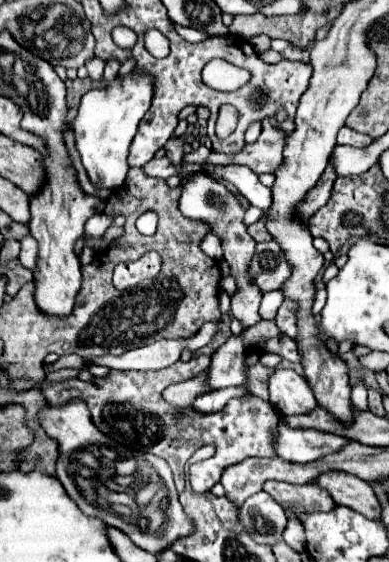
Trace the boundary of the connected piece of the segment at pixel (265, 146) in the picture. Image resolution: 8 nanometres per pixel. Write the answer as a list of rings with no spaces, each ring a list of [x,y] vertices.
[[[269,118],[263,119],[263,131],[255,143],[249,143],[237,155],[219,155],[211,151],[207,157],[207,165],[247,165],[257,175],[261,173],[275,173],[283,161],[283,147],[285,147],[287,133],[275,129]]]

